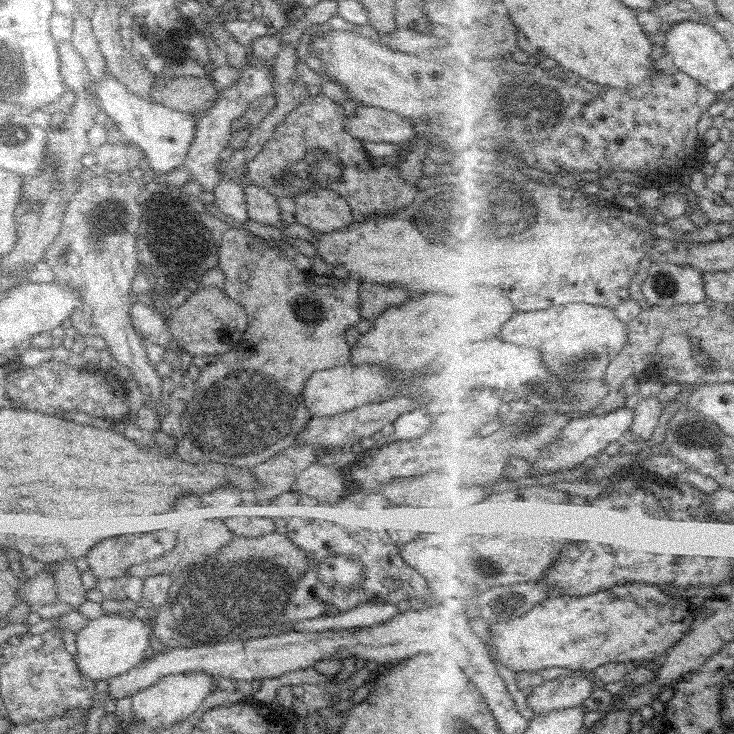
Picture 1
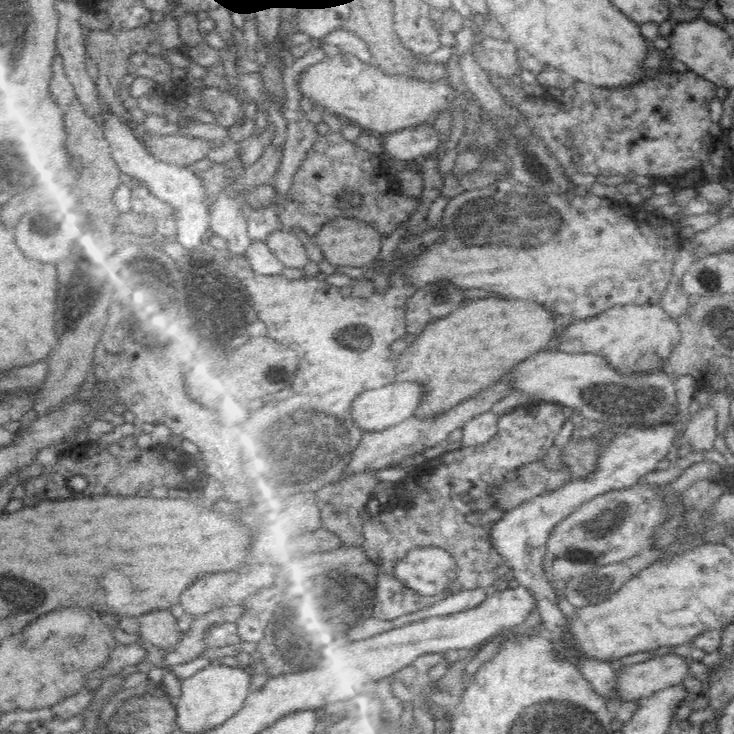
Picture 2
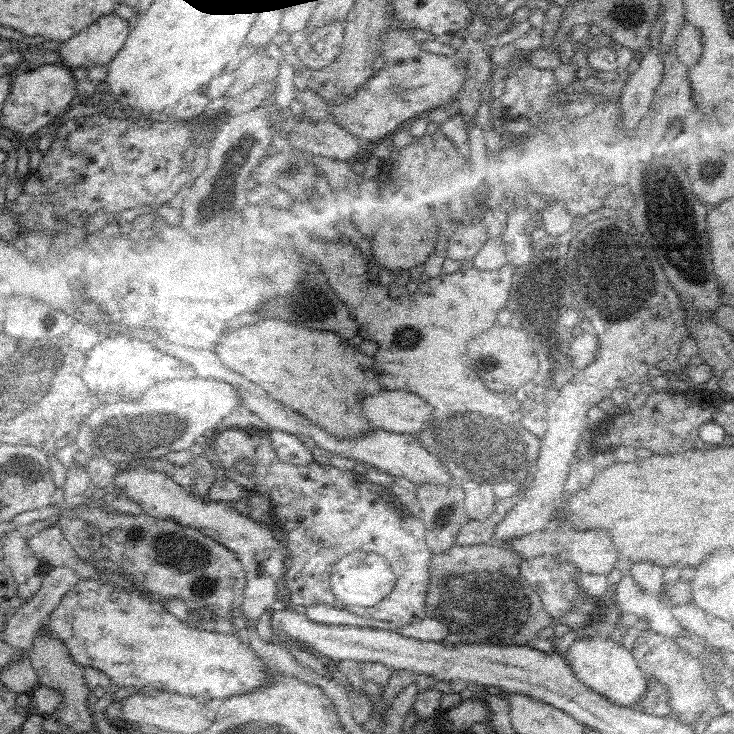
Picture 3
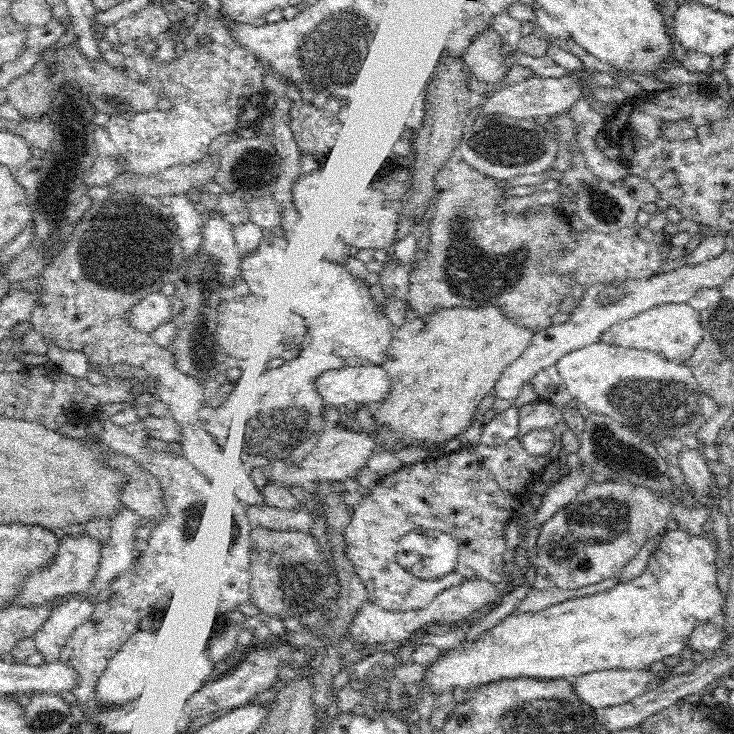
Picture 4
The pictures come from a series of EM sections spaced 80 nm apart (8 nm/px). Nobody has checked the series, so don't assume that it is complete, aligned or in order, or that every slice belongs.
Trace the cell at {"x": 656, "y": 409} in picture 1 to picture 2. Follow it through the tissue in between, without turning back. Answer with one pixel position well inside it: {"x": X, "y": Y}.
{"x": 701, "y": 432}

